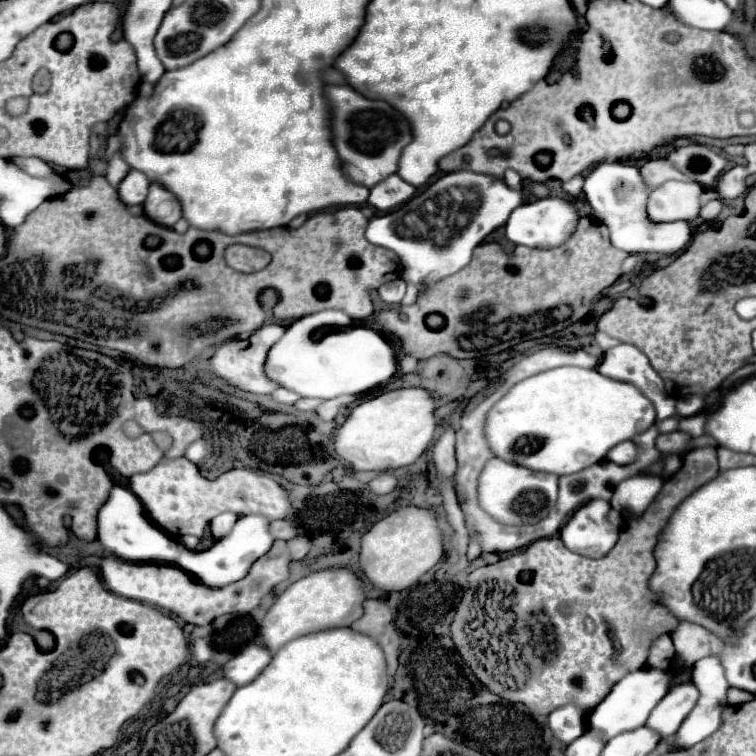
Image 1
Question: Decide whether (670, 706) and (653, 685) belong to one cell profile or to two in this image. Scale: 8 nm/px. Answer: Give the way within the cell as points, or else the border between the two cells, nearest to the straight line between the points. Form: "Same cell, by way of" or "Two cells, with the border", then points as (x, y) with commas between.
Two cells, with the border (646, 725), (647, 719), (652, 715), (653, 709), (655, 709), (655, 707), (657, 707), (657, 705), (665, 698), (665, 695), (668, 695), (670, 688)

